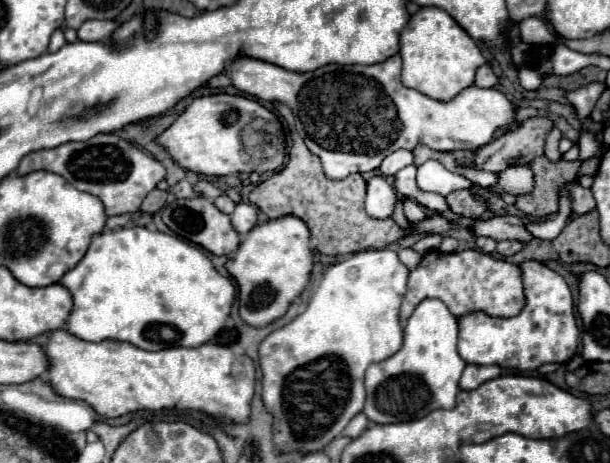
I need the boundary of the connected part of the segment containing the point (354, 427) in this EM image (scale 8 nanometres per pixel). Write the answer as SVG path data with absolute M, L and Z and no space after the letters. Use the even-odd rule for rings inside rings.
M357 414L357 416L347 424L347 428L343 430L343 434L345 434L347 438L357 438L367 426L369 426L367 416L365 416L365 414Z

